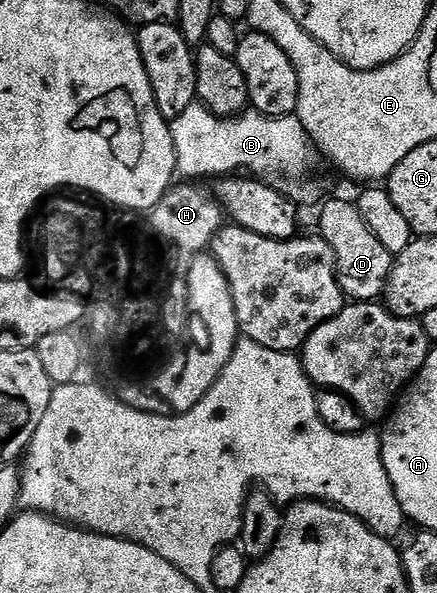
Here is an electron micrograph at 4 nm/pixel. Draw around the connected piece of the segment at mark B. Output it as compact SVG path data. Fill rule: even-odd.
M195 102L180 114L180 118L169 121L172 142L176 150L177 175L190 182L205 181L205 176L222 178L227 174L249 174L264 184L271 184L277 192L283 192L295 205L310 204L318 196L318 184L310 177L314 163L320 160L320 153L314 147L308 130L299 122L297 115L265 116L253 110L239 116L217 116L200 102Z

